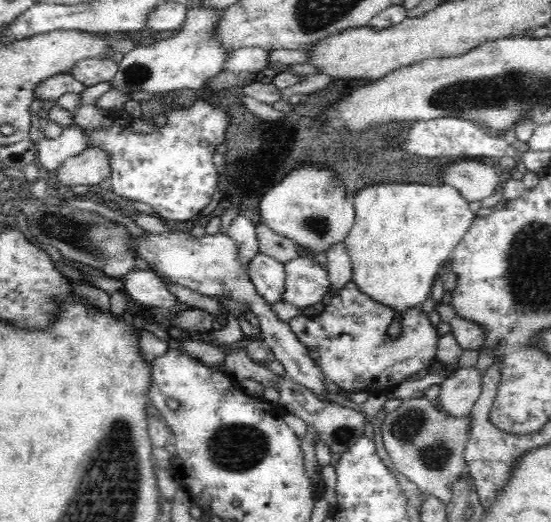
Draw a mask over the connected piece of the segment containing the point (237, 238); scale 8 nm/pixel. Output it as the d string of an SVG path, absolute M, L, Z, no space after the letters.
M236 216L226 232L238 245L242 264L248 265L259 252L259 242L255 232L255 224L246 216Z

